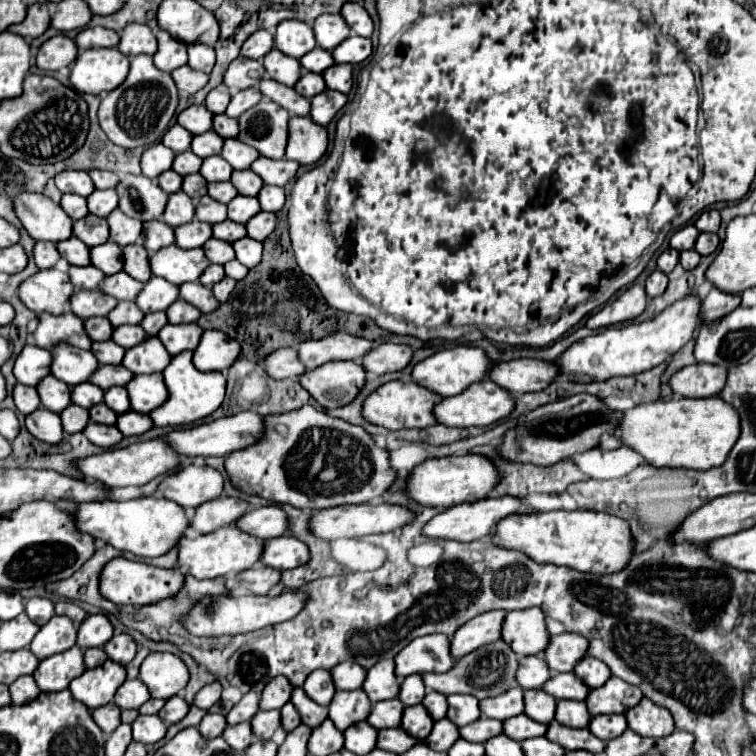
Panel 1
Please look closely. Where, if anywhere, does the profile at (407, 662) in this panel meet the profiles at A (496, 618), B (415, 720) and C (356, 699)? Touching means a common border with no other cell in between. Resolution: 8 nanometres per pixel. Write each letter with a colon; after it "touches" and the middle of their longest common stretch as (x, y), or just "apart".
A: touches (451, 650)
B: apart
C: apart

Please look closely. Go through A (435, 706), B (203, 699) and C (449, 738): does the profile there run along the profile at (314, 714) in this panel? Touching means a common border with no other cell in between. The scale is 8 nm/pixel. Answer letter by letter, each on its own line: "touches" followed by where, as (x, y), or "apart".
A: apart
B: apart
C: apart

